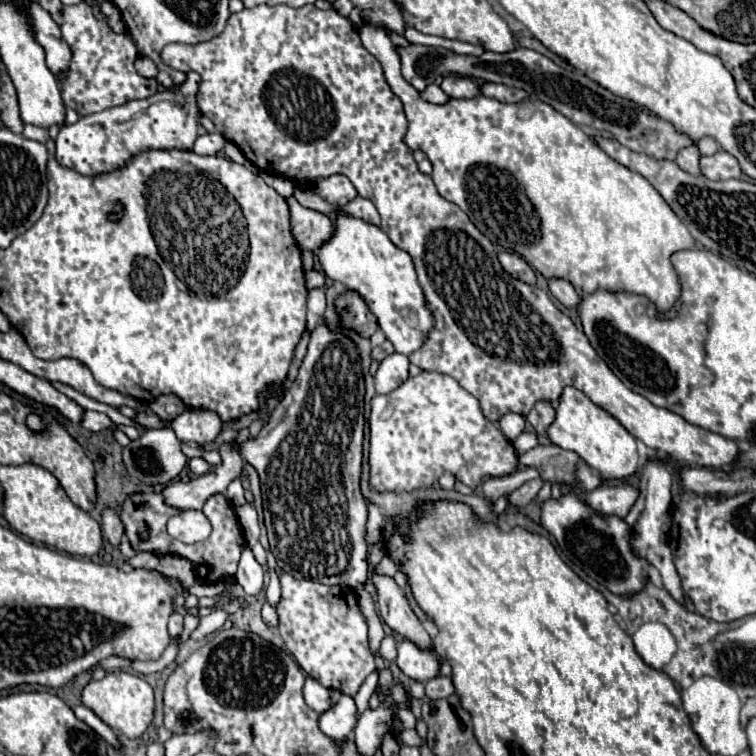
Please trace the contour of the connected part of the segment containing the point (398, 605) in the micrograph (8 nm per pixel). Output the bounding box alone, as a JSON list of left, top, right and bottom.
[370,572,432,648]

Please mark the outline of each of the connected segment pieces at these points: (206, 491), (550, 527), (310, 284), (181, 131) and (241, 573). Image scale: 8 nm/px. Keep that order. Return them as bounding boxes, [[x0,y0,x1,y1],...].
[[162,442,244,510],[542,492,648,596],[304,270,324,288],[56,72,200,176],[234,548,264,594]]

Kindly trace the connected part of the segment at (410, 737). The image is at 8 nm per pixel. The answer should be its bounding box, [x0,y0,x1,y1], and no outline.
[392,730,420,746]

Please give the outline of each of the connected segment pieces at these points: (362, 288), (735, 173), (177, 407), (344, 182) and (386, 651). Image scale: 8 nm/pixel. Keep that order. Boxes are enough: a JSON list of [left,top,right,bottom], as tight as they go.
[[316,214,432,356],[700,150,742,180],[150,396,186,420],[308,174,358,206],[379,636,396,661]]

